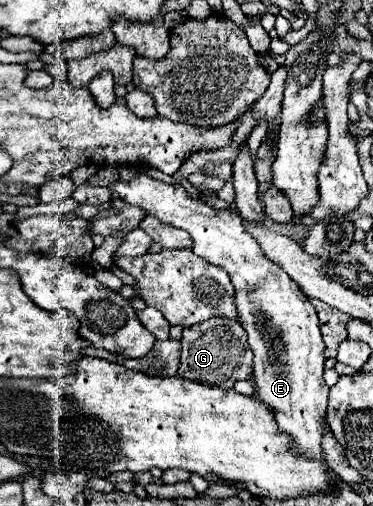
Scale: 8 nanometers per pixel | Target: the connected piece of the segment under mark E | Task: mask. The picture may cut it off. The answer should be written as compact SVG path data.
M136 173L130 181L114 179L108 183L108 189L122 201L140 207L148 217L188 231L194 241L192 251L230 275L236 289L238 321L246 329L248 345L254 351L256 397L274 413L278 429L290 437L292 455L318 459L328 465L322 451L328 409L328 385L322 379L324 341L318 315L304 291L264 257L256 239L242 229L238 211L208 207L200 199L190 199L184 187L166 185L146 173Z

